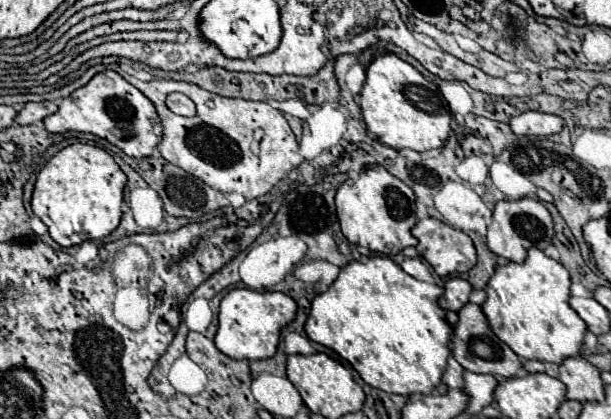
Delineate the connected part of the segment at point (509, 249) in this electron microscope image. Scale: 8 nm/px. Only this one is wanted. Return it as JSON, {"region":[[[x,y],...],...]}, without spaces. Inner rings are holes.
{"region":[[[523,197],[517,201],[497,201],[495,203],[493,221],[487,227],[487,247],[495,255],[515,261],[515,263],[523,263],[529,247],[537,247],[543,251],[547,245],[551,245],[551,239],[553,239],[553,219],[541,201]]]}

